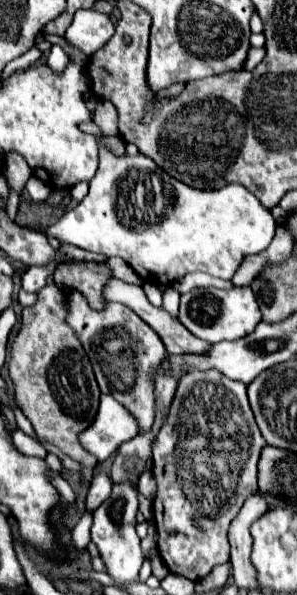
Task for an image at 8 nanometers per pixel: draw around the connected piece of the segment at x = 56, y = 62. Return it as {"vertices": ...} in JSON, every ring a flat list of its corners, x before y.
{"vertices":[[55,44,55,46,51,48,51,54,49,54,47,64,49,64,55,72,63,72,65,66,67,66,67,62,69,62,69,56,65,54,65,50,63,50,59,44]]}

